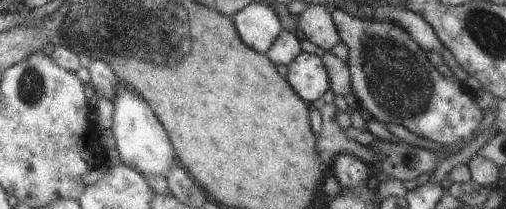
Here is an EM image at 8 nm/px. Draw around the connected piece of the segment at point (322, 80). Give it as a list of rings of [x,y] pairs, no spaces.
[[[300,52],[286,67],[284,78],[305,103],[314,102],[329,89],[327,72],[320,57]]]

